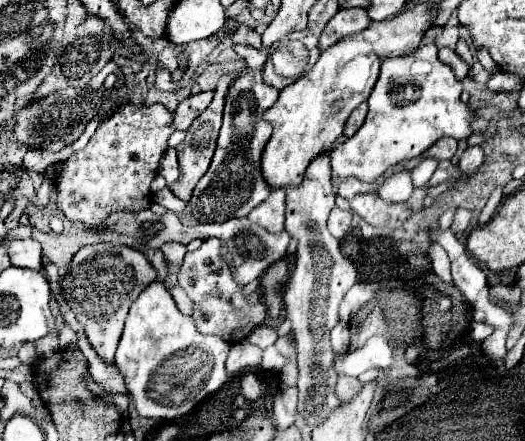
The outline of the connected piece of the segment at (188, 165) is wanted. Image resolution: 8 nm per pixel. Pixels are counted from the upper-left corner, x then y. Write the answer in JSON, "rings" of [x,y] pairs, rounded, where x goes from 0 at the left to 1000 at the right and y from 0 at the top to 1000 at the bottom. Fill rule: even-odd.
{"rings":[[[430,168],[415,181],[411,209],[408,209],[408,227],[400,231],[400,240],[366,277],[366,286],[354,295],[354,313],[347,327],[335,331],[339,340],[339,372],[343,372],[343,404],[324,422],[328,440],[339,444],[350,458],[362,458],[366,431],[373,422],[373,413],[392,395],[408,336],[411,336],[411,313],[415,313],[415,295],[419,295],[419,277],[423,277],[423,254],[427,254],[427,231],[430,231],[430,213],[442,195],[442,186],[453,177],[453,168]]]}

